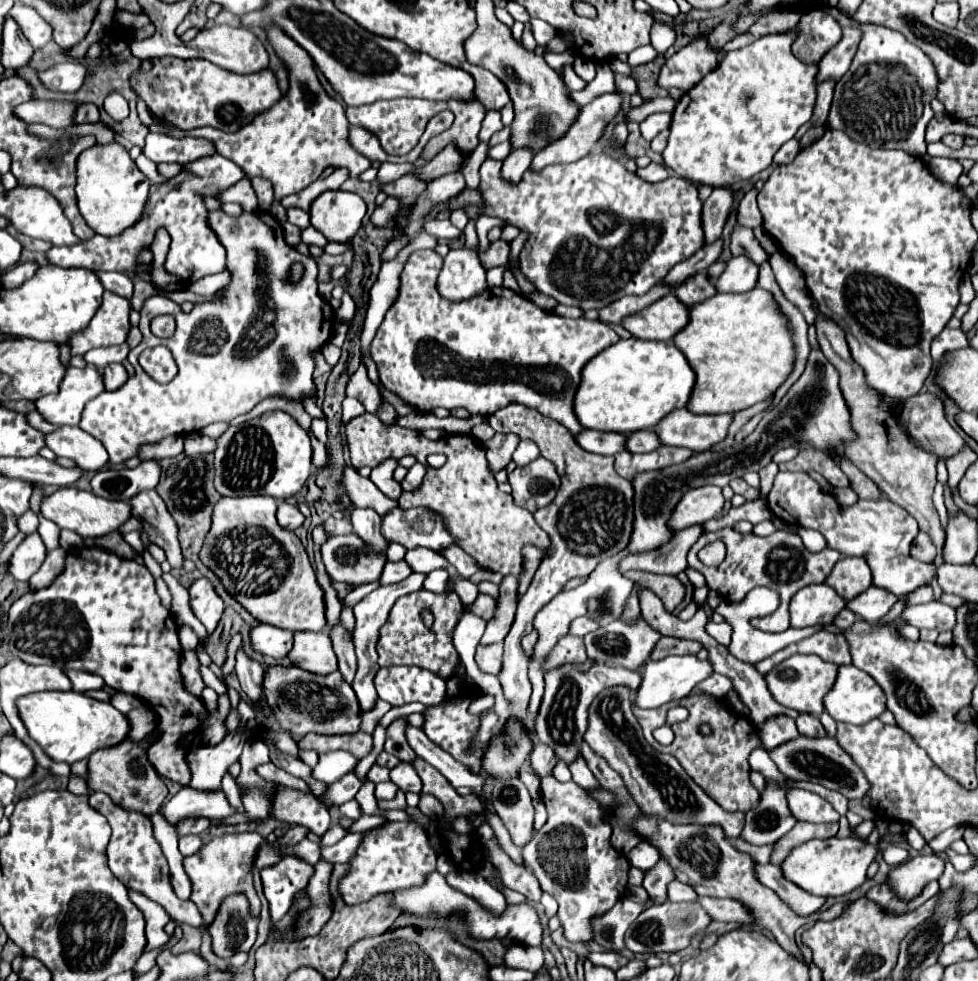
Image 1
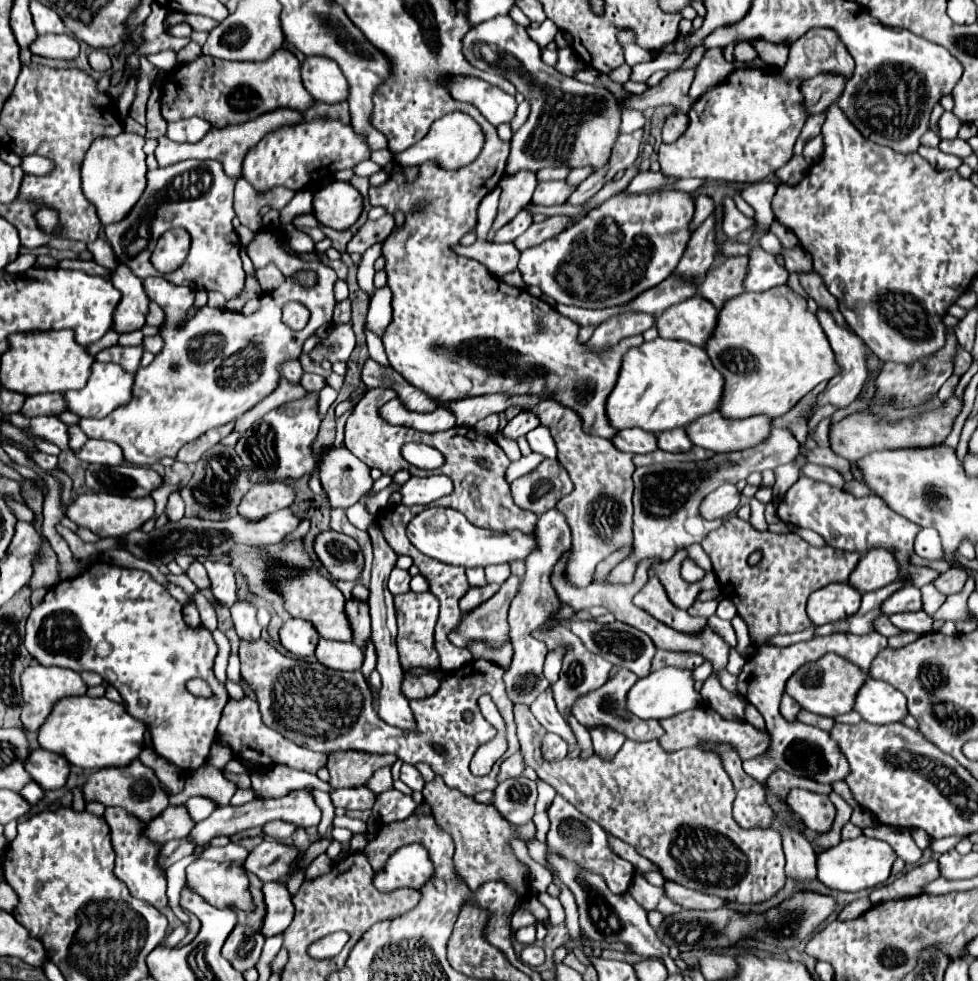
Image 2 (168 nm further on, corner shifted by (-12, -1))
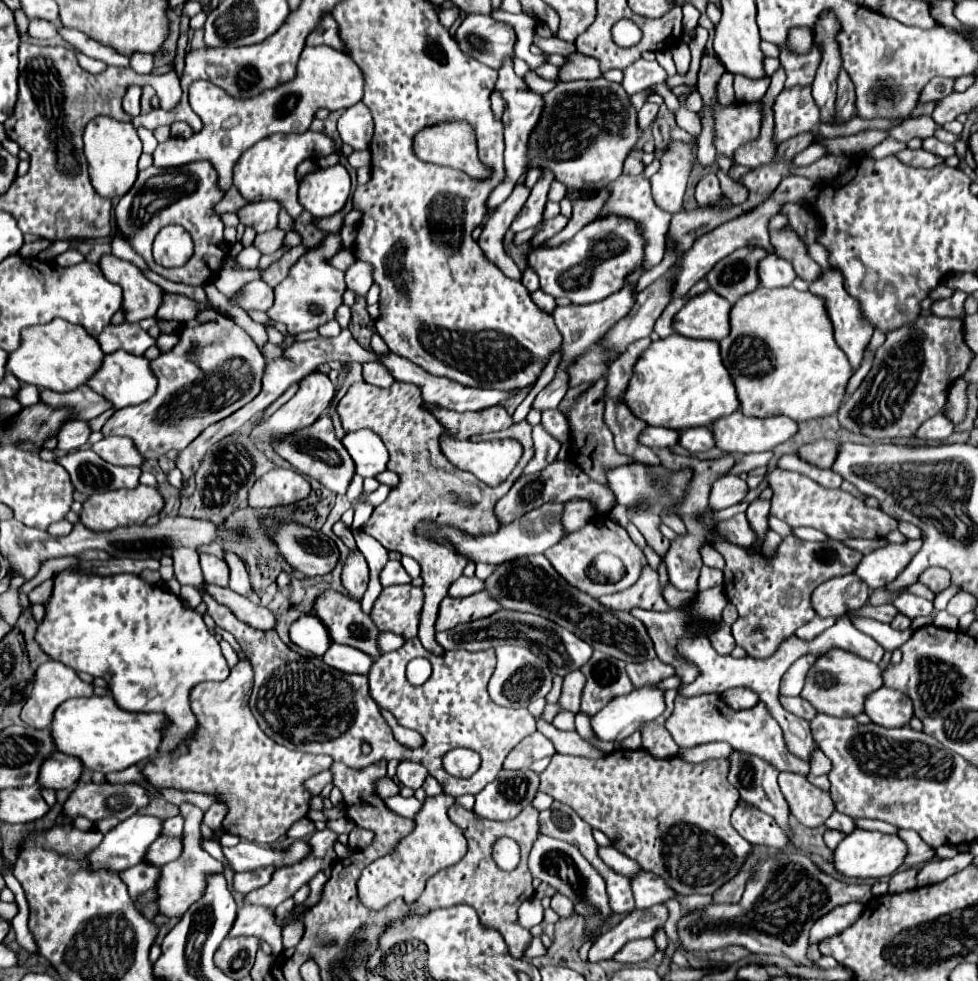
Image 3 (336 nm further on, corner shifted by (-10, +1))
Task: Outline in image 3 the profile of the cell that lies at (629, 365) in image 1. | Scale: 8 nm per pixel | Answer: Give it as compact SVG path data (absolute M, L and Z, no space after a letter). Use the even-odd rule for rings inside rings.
M671 334L667 338L659 338L651 342L651 346L639 356L633 366L633 376L623 394L625 406L643 420L647 426L663 426L671 430L685 430L693 426L709 426L717 418L727 416L739 408L733 380L719 356L719 344L713 340L689 340L679 334Z

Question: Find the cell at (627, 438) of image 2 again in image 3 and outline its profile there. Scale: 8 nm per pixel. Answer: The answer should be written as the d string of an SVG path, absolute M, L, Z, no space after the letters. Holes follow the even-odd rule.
M647 426L641 434L639 434L639 444L647 446L647 448L663 448L663 446L675 446L679 438L679 432L669 430L669 428L653 428Z

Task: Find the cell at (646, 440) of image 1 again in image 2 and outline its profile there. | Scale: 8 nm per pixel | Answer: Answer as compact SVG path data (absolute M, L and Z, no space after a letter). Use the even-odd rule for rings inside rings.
M675 428L671 432L661 432L659 436L659 448L665 452L689 452L693 448L693 442L689 440L685 428Z

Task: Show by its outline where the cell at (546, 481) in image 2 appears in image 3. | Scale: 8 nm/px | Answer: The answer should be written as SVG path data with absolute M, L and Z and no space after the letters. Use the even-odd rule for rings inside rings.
M555 460L545 470L537 472L537 474L519 476L515 480L515 484L511 486L511 490L497 502L497 514L501 518L501 524L507 524L507 522L513 522L515 518L521 518L529 510L543 506L547 502L567 502L573 498L585 498L585 500L593 502L599 508L599 512L607 512L613 506L613 494L609 488L601 486L599 482L593 482L587 474L577 470L577 466L573 466L573 462Z

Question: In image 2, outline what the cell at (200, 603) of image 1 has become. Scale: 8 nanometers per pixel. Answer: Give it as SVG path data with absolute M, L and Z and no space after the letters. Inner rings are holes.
M205 560L203 566L205 566L205 570L213 582L211 592L213 592L215 600L231 606L237 600L237 586L235 586L233 568L229 564L213 562L213 560Z

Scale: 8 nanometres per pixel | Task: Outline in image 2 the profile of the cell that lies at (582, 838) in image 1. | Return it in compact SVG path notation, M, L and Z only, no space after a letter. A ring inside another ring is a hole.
M555 796L547 814L549 814L549 820L551 820L551 826L549 826L549 832L547 832L547 844L549 846L557 848L565 858L579 862L583 868L601 874L613 894L623 894L623 892L629 890L635 868L633 868L631 862L613 854L613 850L607 844L607 832L599 824L595 824L593 820L583 816L573 804L569 804L561 796Z

